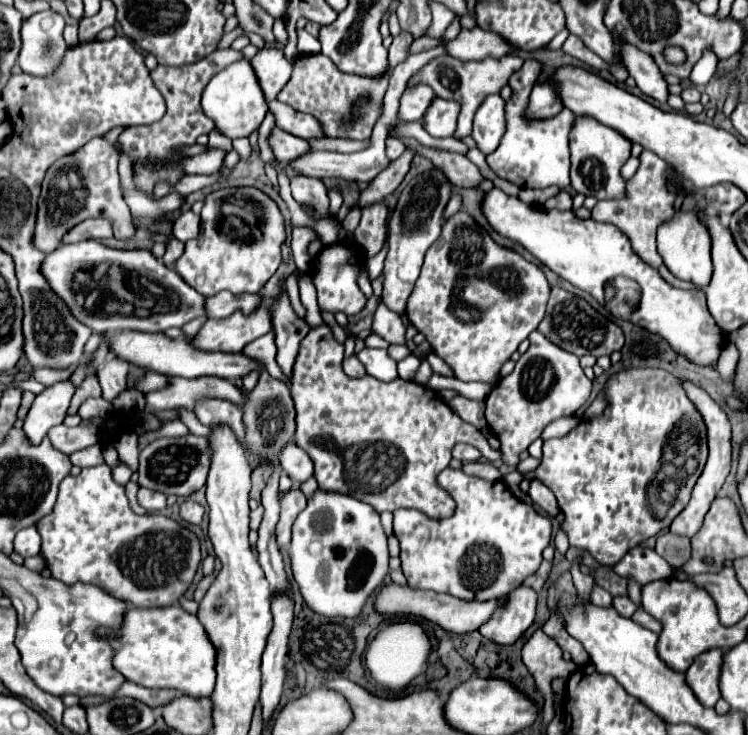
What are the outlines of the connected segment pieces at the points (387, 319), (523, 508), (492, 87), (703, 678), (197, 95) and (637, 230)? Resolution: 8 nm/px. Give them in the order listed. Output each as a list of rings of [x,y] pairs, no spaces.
[[[381,302],[373,314],[373,332],[385,338],[389,344],[405,344],[405,326],[401,322],[401,316],[385,308]]]
[[[445,468],[437,476],[437,484],[449,492],[449,496],[455,500],[455,512],[451,518],[433,520],[427,514],[413,510],[413,508],[401,508],[395,510],[393,520],[393,532],[399,540],[401,548],[401,568],[407,578],[407,586],[421,588],[421,590],[435,590],[445,592],[451,596],[457,596],[461,600],[497,600],[511,592],[515,586],[525,582],[527,576],[535,574],[541,564],[541,552],[551,542],[551,520],[547,516],[541,516],[533,506],[521,502],[515,498],[505,482],[489,482],[483,478],[467,476],[461,470]]]
[[[437,56],[433,58],[429,64],[425,64],[419,72],[415,72],[407,86],[413,84],[427,84],[433,88],[435,94],[439,94],[441,98],[449,98],[449,100],[457,100],[461,104],[461,114],[459,114],[459,124],[457,124],[457,132],[455,138],[461,140],[465,136],[469,136],[471,132],[471,122],[473,122],[473,114],[479,108],[479,104],[485,100],[487,94],[497,94],[509,80],[509,76],[513,72],[517,72],[523,66],[523,60],[519,56],[505,56],[505,58],[485,58],[479,62],[463,62],[457,60],[453,56]]]
[[[709,650],[689,666],[685,672],[685,682],[693,690],[695,698],[707,706],[713,708],[715,702],[721,698],[719,688],[717,688],[717,672],[721,672],[721,650]]]
[[[227,48],[227,50],[211,52],[209,56],[205,56],[205,60],[199,60],[193,64],[183,64],[181,68],[167,68],[167,66],[159,64],[155,70],[151,70],[151,80],[153,80],[155,88],[161,92],[161,96],[165,98],[167,112],[159,122],[153,122],[147,126],[131,126],[119,136],[123,150],[129,152],[129,156],[133,158],[135,188],[139,192],[143,192],[149,200],[155,200],[153,190],[159,182],[167,182],[167,184],[175,186],[185,176],[185,172],[181,170],[183,156],[179,154],[179,148],[195,144],[197,136],[209,134],[215,128],[213,120],[207,118],[201,108],[201,92],[203,92],[205,84],[211,80],[211,76],[215,76],[217,72],[221,72],[221,68],[225,68],[241,58],[243,58],[241,52]]]
[[[649,150],[641,152],[641,166],[637,174],[627,182],[627,198],[625,200],[601,200],[595,204],[593,220],[607,222],[617,226],[629,240],[637,256],[651,268],[659,268],[663,264],[657,246],[655,246],[655,230],[663,220],[671,218],[675,214],[675,198],[677,198],[677,186],[673,182],[673,170],[661,162],[659,156],[655,156]]]

